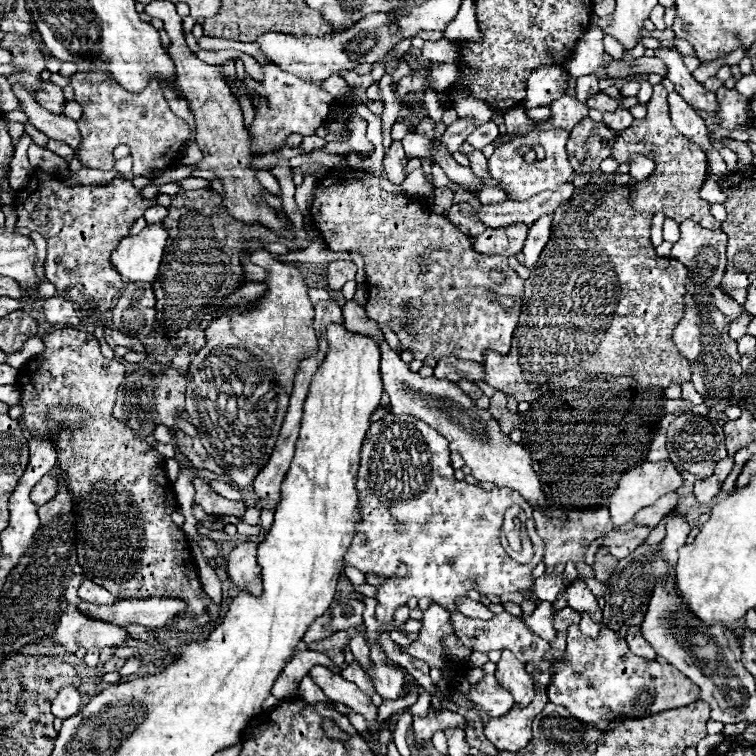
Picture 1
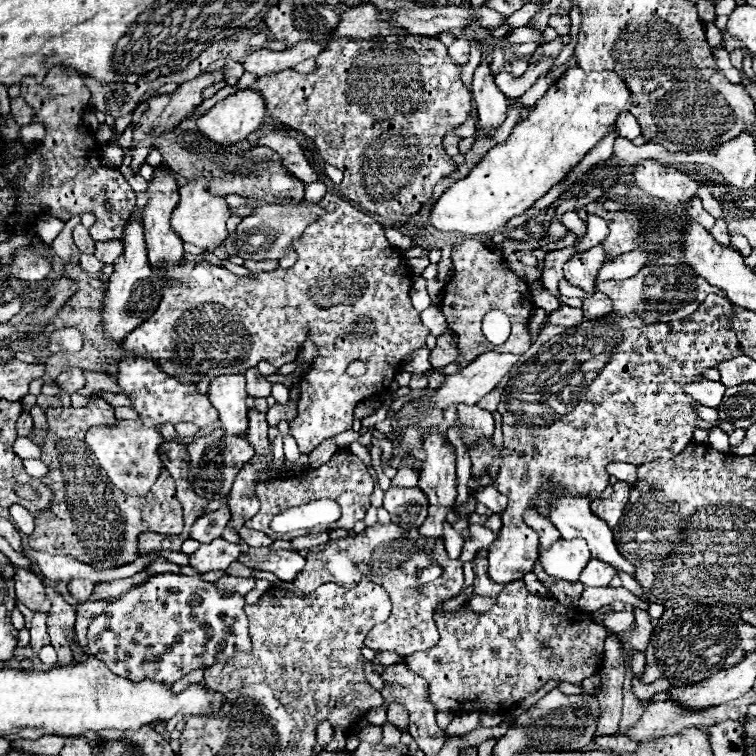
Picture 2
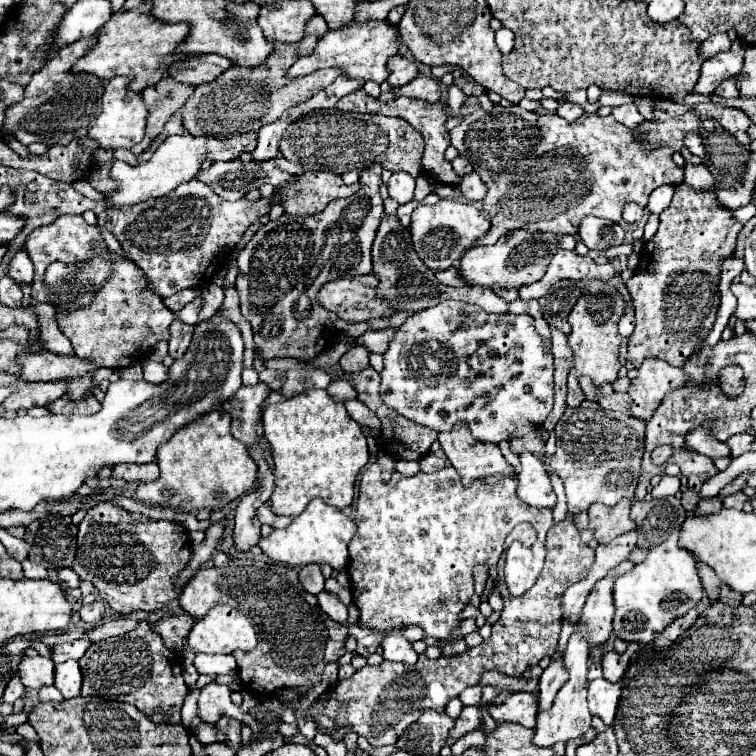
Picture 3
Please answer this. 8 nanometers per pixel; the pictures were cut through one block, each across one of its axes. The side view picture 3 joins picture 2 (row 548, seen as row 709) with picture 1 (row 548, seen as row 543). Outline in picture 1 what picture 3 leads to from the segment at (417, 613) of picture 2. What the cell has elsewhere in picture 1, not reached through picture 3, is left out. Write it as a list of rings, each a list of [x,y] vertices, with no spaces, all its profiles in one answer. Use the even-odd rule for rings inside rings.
[[[598,508],[598,510],[586,510],[586,512],[580,512],[580,510],[574,510],[574,512],[566,512],[558,518],[548,518],[544,516],[542,512],[534,512],[534,520],[536,520],[536,532],[540,534],[540,537],[545,542],[545,553],[543,562],[546,562],[546,570],[550,572],[558,562],[580,562],[584,560],[584,544],[586,542],[594,542],[602,532],[610,532],[614,528],[614,524],[610,522],[610,514],[604,508]]]

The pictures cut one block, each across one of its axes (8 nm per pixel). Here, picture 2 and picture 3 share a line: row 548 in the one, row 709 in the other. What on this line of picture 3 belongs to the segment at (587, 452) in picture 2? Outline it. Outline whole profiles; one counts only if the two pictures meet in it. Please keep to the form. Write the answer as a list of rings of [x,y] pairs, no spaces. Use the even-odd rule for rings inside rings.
[[[516,692],[508,696],[502,704],[492,704],[488,712],[498,724],[514,722],[514,724],[522,724],[524,728],[534,728],[538,714],[538,700],[534,694]]]

